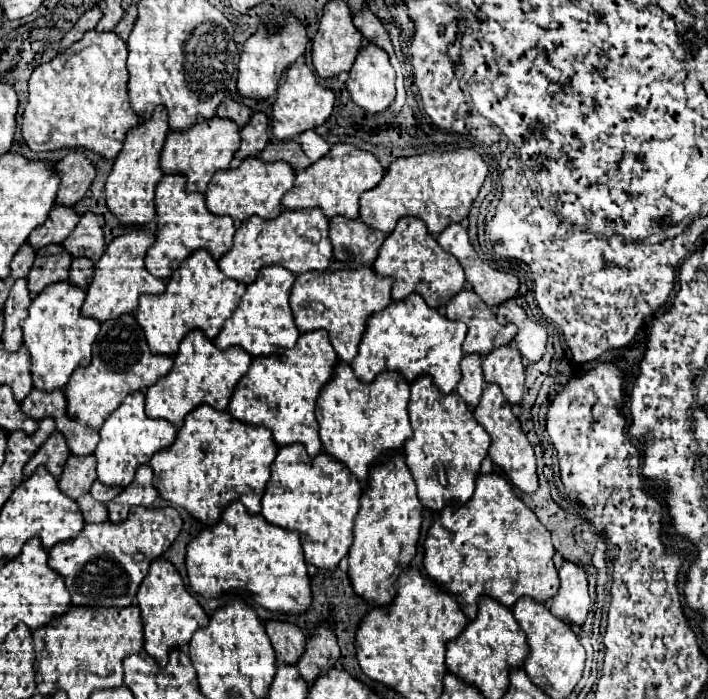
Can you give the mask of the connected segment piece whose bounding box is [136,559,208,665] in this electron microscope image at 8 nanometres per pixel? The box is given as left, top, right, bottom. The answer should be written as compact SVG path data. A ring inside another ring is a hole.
M156 559L150 565L148 575L144 577L138 589L138 607L144 621L144 651L158 661L158 665L166 665L172 649L184 647L190 643L192 635L208 625L208 617L204 609L198 605L196 597L188 593L180 573L174 569L170 561Z

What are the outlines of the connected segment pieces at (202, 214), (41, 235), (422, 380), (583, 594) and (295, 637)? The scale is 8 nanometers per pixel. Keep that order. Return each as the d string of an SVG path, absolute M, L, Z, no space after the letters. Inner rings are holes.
M164 175L156 187L156 241L146 253L146 269L158 277L168 281L178 269L178 265L194 251L206 249L216 261L232 249L234 239L234 221L230 217L216 217L204 205L204 197L200 193L186 193L184 177Z
M54 205L54 209L50 211L48 219L44 221L44 225L40 225L38 229L34 229L34 233L30 233L28 237L28 245L38 251L46 245L52 243L62 243L78 225L78 215L72 207L62 207L62 205Z
M418 377L414 381L408 411L412 437L404 445L404 457L422 505L432 513L440 513L444 507L466 503L474 493L482 459L490 447L490 435L478 425L462 397L456 393L442 395L430 377Z
M564 561L558 569L560 575L560 591L550 601L550 613L562 619L568 625L582 625L588 617L590 609L590 595L588 595L588 581L582 567Z
M268 621L266 633L276 651L278 663L296 665L304 653L304 645L306 645L304 633L294 623L282 623L282 621Z

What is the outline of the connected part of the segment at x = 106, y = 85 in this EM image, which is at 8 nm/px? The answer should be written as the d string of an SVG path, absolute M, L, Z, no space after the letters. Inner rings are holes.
M88 31L66 53L60 53L50 63L40 65L28 81L30 97L22 115L24 143L36 153L56 149L86 149L102 155L102 159L114 159L122 149L126 133L140 123L128 101L126 57L126 43L116 33Z

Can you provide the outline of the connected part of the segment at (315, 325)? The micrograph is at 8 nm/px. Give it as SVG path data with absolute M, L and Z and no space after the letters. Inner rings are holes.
M358 267L354 271L310 271L296 277L292 293L290 293L290 307L296 317L296 327L300 333L326 329L328 337L338 353L338 357L346 363L350 363L356 353L362 339L362 333L366 329L366 321L386 309L392 303L390 297L392 279L390 277L378 277L370 267Z

